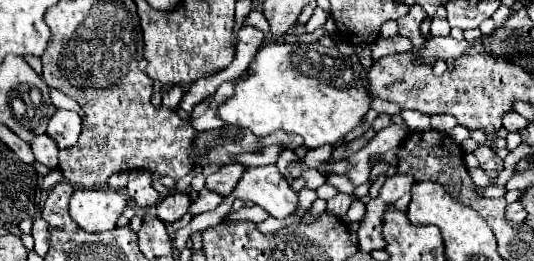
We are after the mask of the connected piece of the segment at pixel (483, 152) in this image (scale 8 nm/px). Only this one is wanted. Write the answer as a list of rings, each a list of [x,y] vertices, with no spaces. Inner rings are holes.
[[[484,145],[484,147],[476,147],[476,159],[480,161],[482,169],[494,169],[494,171],[502,171],[502,159],[494,153],[492,147]]]

